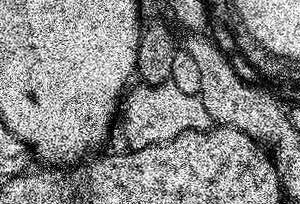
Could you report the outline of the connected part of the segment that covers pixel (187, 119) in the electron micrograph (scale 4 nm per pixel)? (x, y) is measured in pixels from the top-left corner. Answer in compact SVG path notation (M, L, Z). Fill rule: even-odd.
M170 81L140 83L134 87L122 99L124 139L131 150L146 149L150 145L170 141L187 131L206 131L213 126L210 113L206 113L206 105L202 105L199 95L186 93Z

